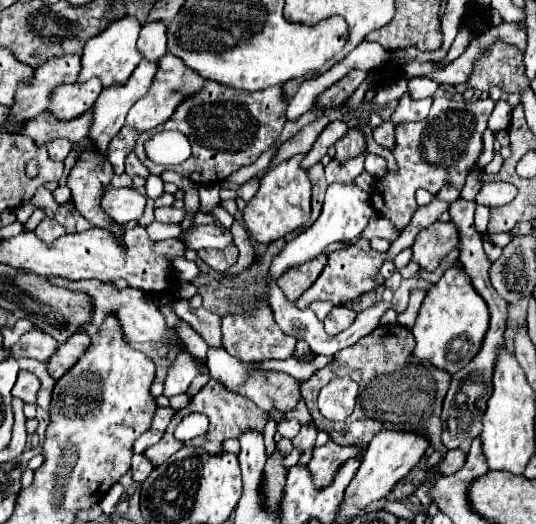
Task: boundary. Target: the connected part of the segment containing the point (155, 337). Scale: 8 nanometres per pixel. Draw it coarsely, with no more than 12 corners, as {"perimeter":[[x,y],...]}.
{"perimeter":[[47,277],[89,295],[91,323],[117,317],[129,343],[159,341],[167,325],[143,291],[97,279]]}

